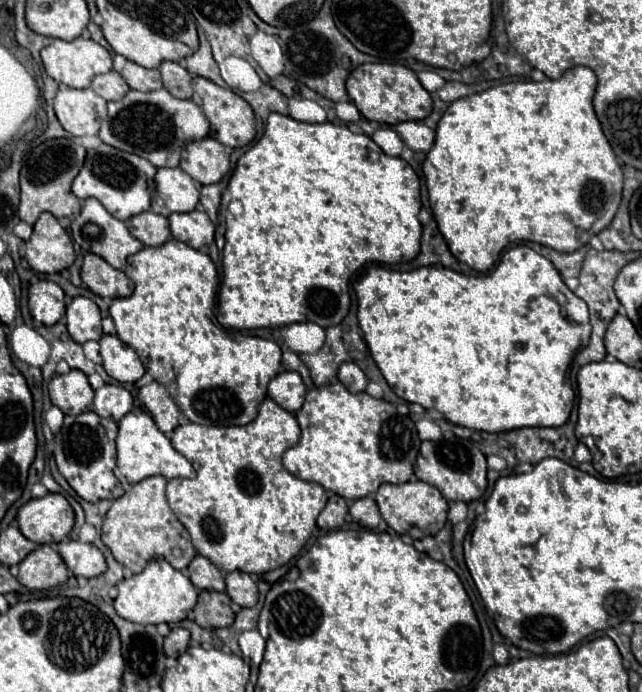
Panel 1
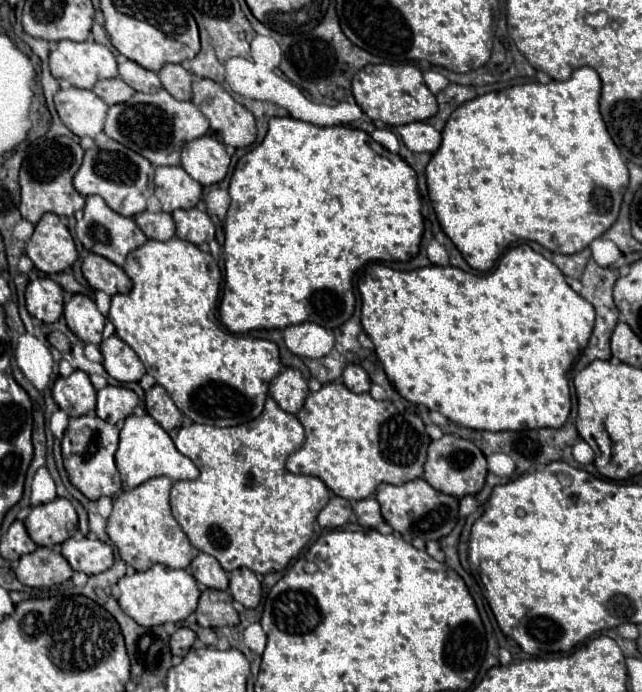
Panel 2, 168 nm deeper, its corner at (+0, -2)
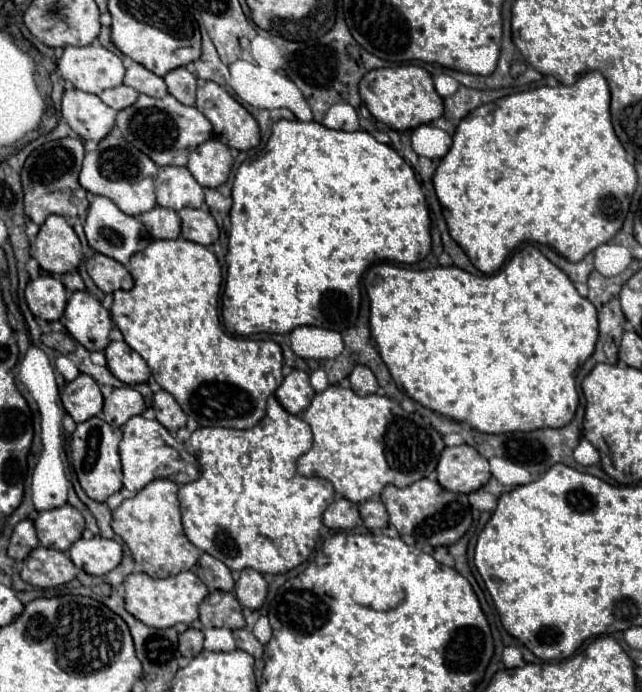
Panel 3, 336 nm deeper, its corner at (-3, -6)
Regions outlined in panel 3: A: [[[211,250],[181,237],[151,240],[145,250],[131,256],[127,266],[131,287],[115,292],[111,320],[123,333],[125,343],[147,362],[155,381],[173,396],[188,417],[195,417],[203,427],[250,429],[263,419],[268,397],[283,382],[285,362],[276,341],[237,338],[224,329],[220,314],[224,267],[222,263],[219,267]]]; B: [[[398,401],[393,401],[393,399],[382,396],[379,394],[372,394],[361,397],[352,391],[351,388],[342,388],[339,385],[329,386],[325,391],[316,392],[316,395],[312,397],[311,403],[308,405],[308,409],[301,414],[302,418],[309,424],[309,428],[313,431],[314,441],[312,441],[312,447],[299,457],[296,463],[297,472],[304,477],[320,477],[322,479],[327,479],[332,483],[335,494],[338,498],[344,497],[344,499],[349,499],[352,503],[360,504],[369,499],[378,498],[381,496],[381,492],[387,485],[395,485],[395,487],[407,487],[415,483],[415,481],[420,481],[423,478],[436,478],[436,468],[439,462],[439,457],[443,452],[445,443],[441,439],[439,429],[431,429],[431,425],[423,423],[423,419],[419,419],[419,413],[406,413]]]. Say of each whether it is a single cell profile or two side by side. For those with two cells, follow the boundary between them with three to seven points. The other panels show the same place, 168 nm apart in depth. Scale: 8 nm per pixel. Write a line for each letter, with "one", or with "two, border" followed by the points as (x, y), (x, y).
A: one
B: one

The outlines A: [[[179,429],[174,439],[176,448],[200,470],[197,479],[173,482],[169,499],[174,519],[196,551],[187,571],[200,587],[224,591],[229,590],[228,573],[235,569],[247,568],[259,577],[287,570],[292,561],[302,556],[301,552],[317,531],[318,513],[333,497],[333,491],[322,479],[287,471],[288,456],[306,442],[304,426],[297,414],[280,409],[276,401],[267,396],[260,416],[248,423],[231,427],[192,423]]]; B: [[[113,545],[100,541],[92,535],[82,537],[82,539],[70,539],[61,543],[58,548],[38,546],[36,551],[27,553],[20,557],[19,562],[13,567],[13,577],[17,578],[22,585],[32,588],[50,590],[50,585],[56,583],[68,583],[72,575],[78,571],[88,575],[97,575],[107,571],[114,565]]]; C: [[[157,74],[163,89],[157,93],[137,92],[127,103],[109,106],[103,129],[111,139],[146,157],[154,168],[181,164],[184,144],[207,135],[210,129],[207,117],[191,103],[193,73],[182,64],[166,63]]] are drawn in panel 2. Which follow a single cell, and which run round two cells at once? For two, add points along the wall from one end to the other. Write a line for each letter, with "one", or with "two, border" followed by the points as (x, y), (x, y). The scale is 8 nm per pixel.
A: two, border (196, 552), (202, 551), (211, 554), (228, 572)
B: two, border (59, 548), (60, 553), (75, 571)
C: two, border (163, 89), (165, 88), (177, 100), (190, 101)

